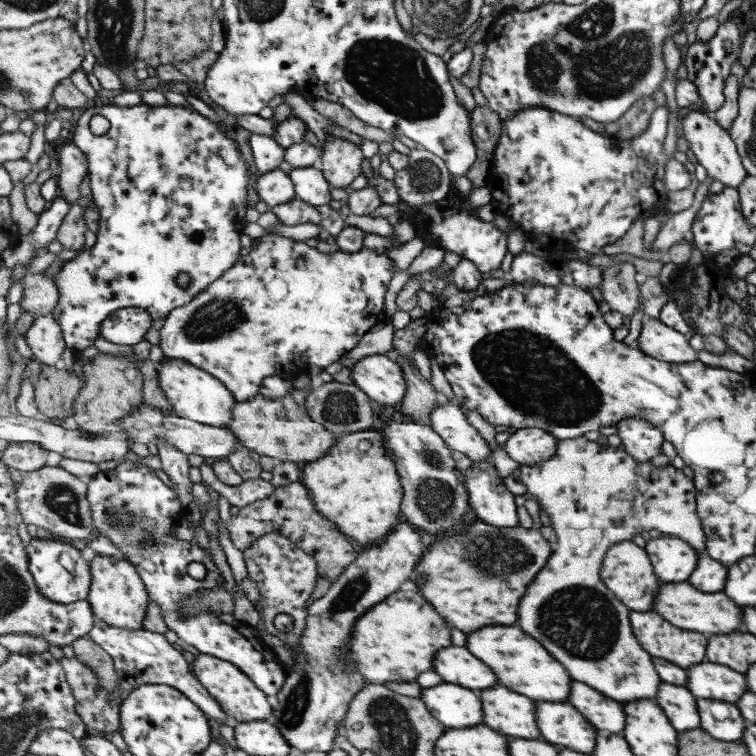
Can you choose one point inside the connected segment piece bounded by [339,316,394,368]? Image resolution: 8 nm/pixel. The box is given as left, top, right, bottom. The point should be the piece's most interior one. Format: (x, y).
(378, 341)

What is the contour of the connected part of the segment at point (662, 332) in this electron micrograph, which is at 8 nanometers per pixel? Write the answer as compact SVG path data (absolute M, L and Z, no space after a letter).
M649 316L641 320L641 331L637 336L637 346L650 357L665 362L686 363L696 358L696 352L687 343L689 336L685 336L663 326L663 323Z

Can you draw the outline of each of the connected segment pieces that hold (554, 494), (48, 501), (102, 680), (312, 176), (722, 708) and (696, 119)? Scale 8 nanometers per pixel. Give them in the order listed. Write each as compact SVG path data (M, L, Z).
M585 437L559 440L555 456L552 456L549 460L541 461L536 465L520 464L518 469L514 471L513 476L520 478L520 482L525 485L526 490L534 495L534 498L536 498L541 508L548 513L551 526L554 528L557 537L557 548L553 551L553 556L549 558L548 565L541 570L536 581L533 581L532 584L528 586L529 590L527 590L525 596L521 598L520 620L517 622L517 626L541 642L541 644L569 670L569 674L573 676L573 680L588 684L595 688L595 690L600 690L605 696L614 698L621 703L633 699L653 700L653 698L656 697L657 689L659 689L662 680L660 676L657 675L655 664L652 662L652 656L640 645L639 640L637 640L635 634L633 634L630 619L631 612L625 607L625 604L611 592L605 582L603 582L604 579L601 576L601 570L604 566L604 559L613 546L624 541L631 541L633 537L641 531L657 530L663 535L677 537L677 539L689 543L689 547L695 549L695 553L699 555L704 554L705 542L700 520L696 513L695 489L692 480L685 476L681 469L677 469L670 464L663 468L655 468L649 461L637 462L636 459L625 452L624 448L599 444L599 442L587 440Z
M45 465L26 473L18 487L18 506L24 523L47 530L54 538L83 540L93 533L94 518L88 495L88 484L61 466Z
M91 637L78 638L73 644L75 656L84 662L89 668L95 670L98 681L106 690L114 690L119 683L118 673L115 671L115 662L100 644Z
M320 165L294 168L288 173L295 186L295 200L303 200L315 207L329 205L331 202L331 185Z
M696 699L698 727L715 740L738 741L747 725L733 703L711 699Z
M693 110L681 120L681 136L687 141L688 149L695 155L695 160L705 169L706 176L718 180L724 187L737 189L739 184L746 177L746 170L741 166L740 156L737 154L736 146L731 140L729 133L707 113Z

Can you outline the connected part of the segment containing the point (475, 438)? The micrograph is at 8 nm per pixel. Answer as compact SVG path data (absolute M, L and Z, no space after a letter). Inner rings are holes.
M442 399L432 410L430 417L433 430L445 439L452 451L463 452L474 462L492 461L491 448L487 440L471 426L462 407Z

